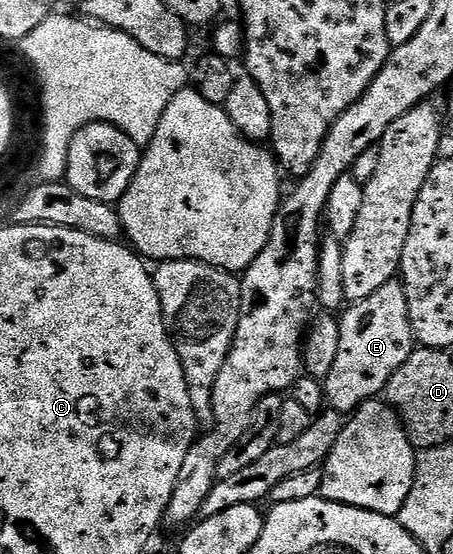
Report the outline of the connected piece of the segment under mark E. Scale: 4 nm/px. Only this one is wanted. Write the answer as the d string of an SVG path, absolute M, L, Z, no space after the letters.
M401 281L376 288L372 296L345 307L340 318L340 348L336 364L324 380L329 409L343 416L354 413L365 402L377 399L389 387L392 376L412 356L416 339L408 310L408 296Z

